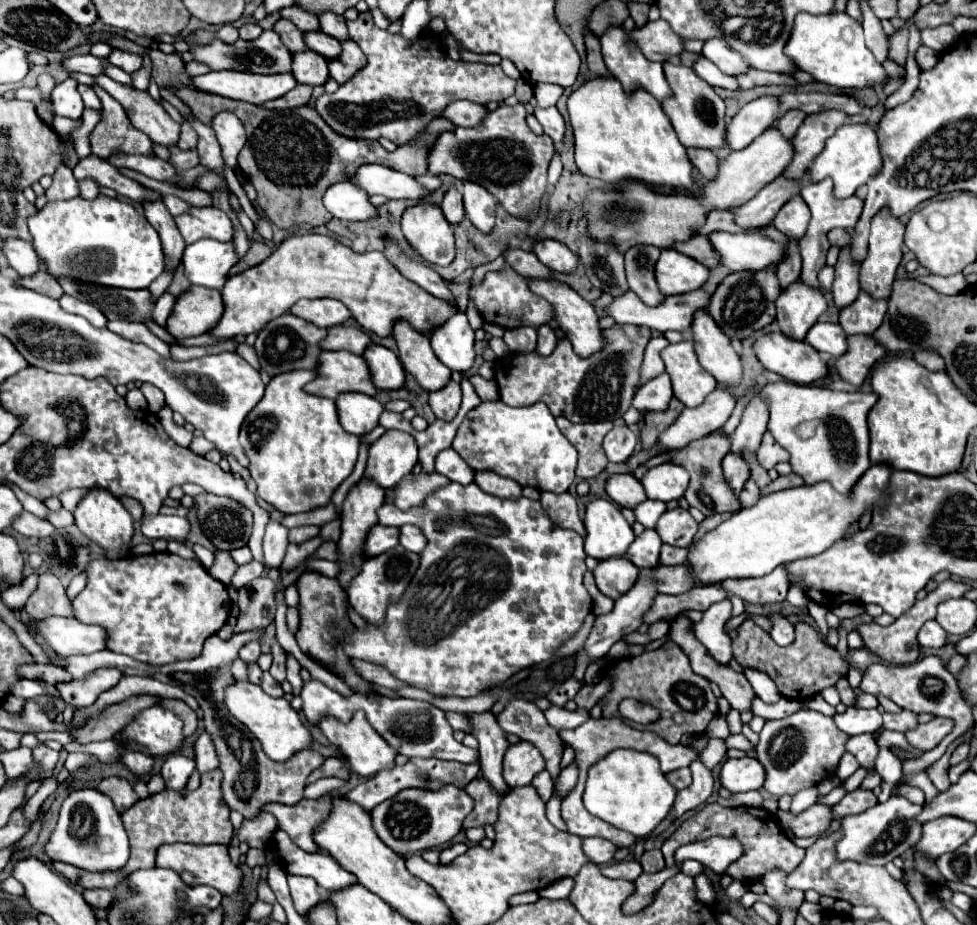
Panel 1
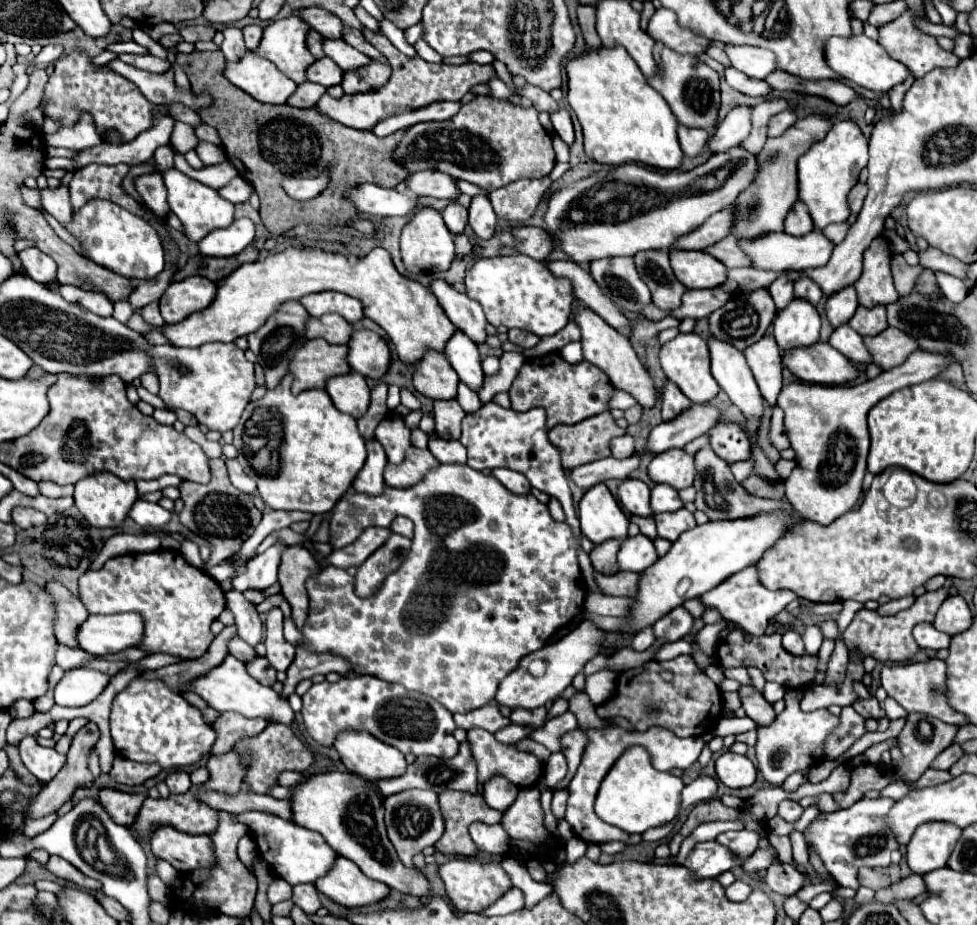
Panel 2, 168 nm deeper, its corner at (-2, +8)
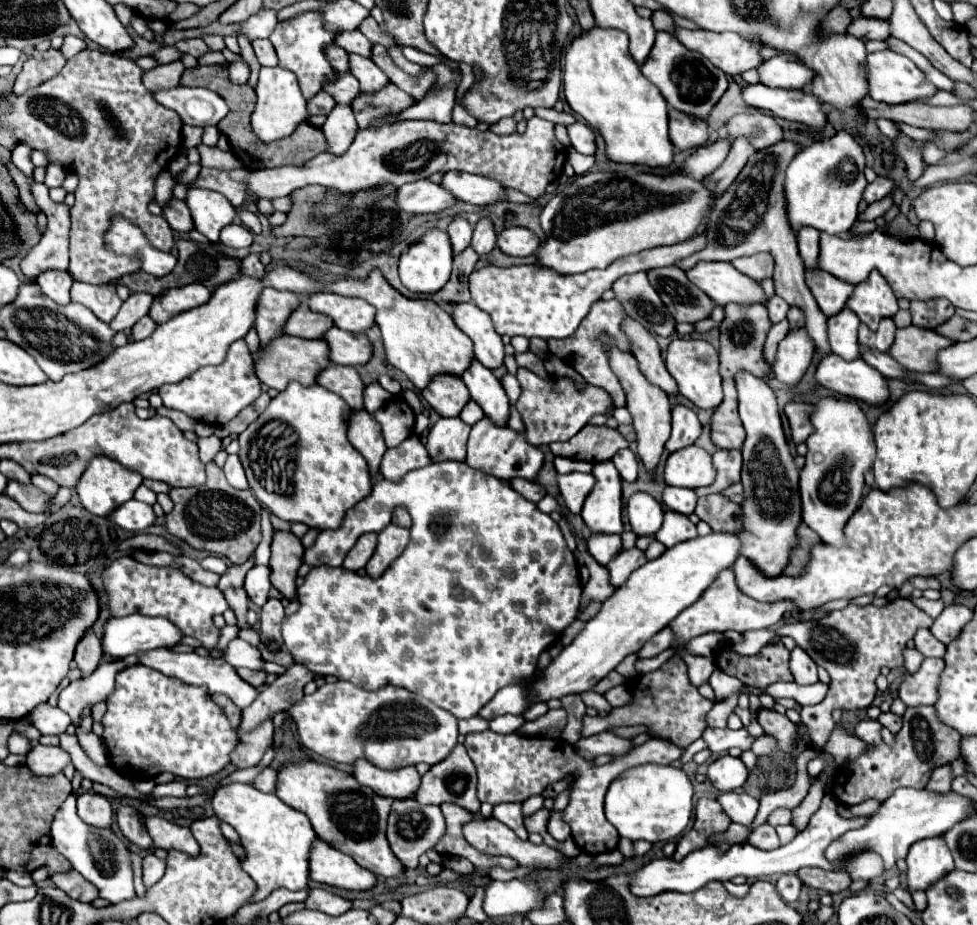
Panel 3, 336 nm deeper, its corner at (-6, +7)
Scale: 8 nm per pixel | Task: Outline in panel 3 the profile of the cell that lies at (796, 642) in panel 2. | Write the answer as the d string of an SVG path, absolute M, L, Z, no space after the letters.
M796 647L790 655L790 671L794 675L794 681L800 685L812 685L818 683L818 673L816 673L816 663L800 649Z

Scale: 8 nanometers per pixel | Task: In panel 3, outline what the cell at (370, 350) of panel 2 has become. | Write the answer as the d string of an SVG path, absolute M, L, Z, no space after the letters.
M338 327L326 331L324 341L328 343L330 361L336 365L366 365L372 357L372 345L364 333L348 333Z

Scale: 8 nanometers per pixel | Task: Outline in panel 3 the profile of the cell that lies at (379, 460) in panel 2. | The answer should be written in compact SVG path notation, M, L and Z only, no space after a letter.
M364 409L350 411L348 439L362 453L362 457L368 461L370 473L376 475L378 463L382 461L386 445L382 443L382 433L378 431L378 423L374 423L374 417L368 411L364 411Z

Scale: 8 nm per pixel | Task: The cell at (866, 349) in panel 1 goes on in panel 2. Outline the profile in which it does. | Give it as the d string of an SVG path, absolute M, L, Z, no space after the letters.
M890 326L882 330L882 334L864 338L864 344L874 364L882 370L892 370L900 366L914 350L918 350L918 344L908 334L902 334L902 330L894 330Z

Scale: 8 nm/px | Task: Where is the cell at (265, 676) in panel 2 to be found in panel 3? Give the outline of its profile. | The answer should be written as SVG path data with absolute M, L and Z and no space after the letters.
M236 669L236 673L238 673L238 675L242 675L242 679L244 679L246 683L250 683L252 687L256 687L256 689L260 689L260 685L262 685L262 683L264 683L264 679L266 679L266 673L264 673L264 671Z

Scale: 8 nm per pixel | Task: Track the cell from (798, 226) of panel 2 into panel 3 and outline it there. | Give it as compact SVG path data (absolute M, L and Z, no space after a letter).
M802 227L802 231L798 231L796 235L798 239L798 251L800 257L804 261L804 269L818 269L818 241L820 241L820 231L814 231L812 227Z

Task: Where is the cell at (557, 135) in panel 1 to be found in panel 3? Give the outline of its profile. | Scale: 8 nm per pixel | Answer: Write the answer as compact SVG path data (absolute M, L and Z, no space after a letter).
M574 123L568 127L568 135L572 141L572 147L582 155L594 155L596 153L596 135L588 125Z

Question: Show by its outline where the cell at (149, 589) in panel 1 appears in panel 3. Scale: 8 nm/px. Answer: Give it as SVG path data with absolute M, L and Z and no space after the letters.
M126 555L116 559L104 571L104 587L110 595L110 611L112 615L150 615L150 617L166 617L170 619L184 635L192 635L204 643L206 649L214 649L220 629L212 623L214 613L224 613L228 603L218 587L200 585L176 569L166 567L150 567L138 563L134 557Z

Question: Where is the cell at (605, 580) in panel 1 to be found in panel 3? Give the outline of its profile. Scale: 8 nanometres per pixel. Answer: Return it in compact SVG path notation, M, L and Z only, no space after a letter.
M592 533L590 539L586 541L590 555L600 563L606 565L610 559L614 559L614 555L618 555L622 551L622 541L620 535L610 535L610 533Z

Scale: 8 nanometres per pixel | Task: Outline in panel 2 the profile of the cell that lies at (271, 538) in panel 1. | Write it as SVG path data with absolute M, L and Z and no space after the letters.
M276 542L266 552L252 558L248 562L246 572L232 580L232 590L244 592L244 590L250 590L250 588L262 590L262 588L272 586L278 580L278 566L280 566L280 558L282 558L286 548L288 548L288 544Z

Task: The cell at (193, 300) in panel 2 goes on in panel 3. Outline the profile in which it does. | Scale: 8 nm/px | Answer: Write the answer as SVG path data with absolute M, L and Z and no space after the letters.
M198 283L186 285L186 287L176 287L170 291L164 291L162 295L158 295L158 299L154 299L148 315L156 321L156 323L164 323L170 317L174 317L176 313L200 307L202 303L208 303L210 299L210 291Z

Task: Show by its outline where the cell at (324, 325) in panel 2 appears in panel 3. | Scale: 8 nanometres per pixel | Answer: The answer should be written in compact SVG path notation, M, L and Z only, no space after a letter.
M300 303L296 311L292 311L292 315L286 321L284 333L286 335L296 335L302 339L322 339L324 333L332 327L332 319L322 315L322 313L314 313L310 311L310 307L306 303Z

